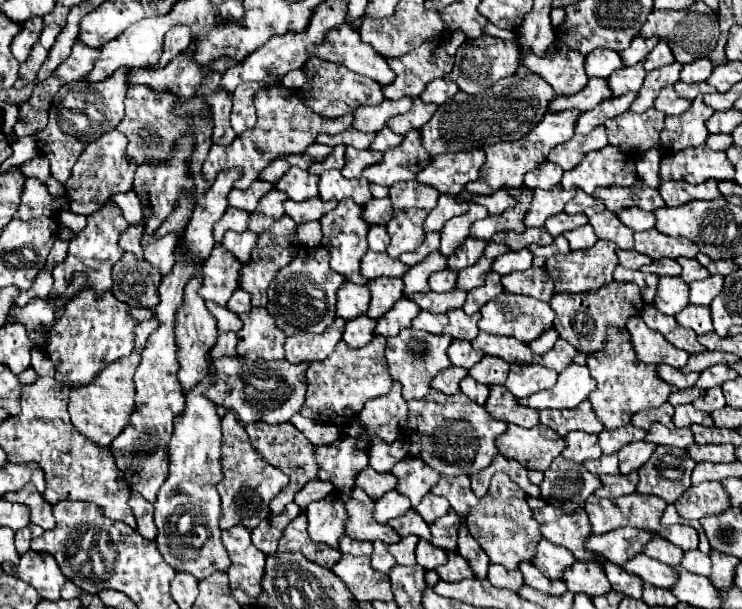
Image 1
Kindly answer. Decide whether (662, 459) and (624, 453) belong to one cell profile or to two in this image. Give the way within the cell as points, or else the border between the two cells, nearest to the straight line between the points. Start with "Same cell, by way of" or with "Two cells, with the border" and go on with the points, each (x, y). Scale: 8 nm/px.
Two cells, with the border (638, 471), (639, 468), (643, 467), (643, 464), (647, 463), (647, 460), (651, 459), (651, 456), (656, 452), (657, 445)

